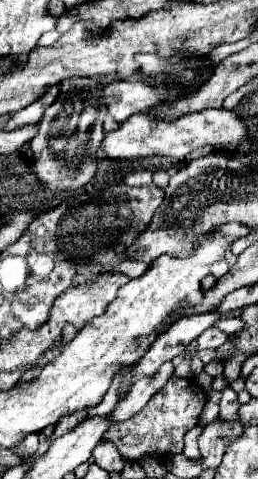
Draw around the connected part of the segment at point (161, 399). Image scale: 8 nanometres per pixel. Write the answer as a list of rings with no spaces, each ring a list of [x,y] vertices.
[[[172,375],[168,385],[156,393],[148,405],[130,417],[130,421],[124,421],[122,425],[112,425],[106,431],[106,439],[116,445],[120,455],[126,461],[138,461],[146,455],[176,455],[184,449],[184,435],[192,427],[198,425],[198,417],[204,409],[206,395],[198,383],[192,379],[182,379],[178,375]]]

